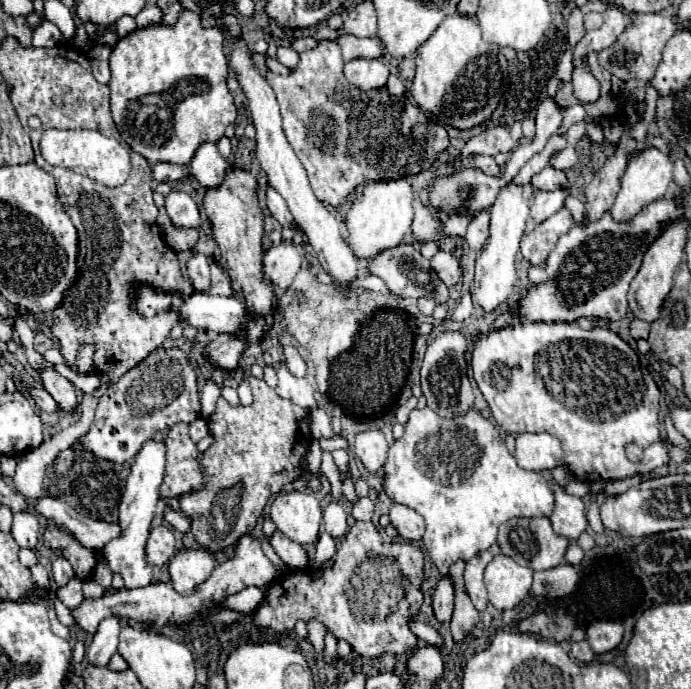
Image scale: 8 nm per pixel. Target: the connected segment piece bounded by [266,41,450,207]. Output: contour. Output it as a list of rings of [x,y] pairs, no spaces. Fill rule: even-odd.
[[[320,41],[318,47],[300,53],[298,65],[288,75],[268,73],[266,81],[276,93],[282,113],[284,133],[306,167],[310,185],[314,195],[322,203],[330,203],[338,207],[346,201],[348,193],[366,181],[388,181],[396,177],[416,175],[426,169],[426,159],[434,161],[438,153],[450,147],[450,137],[444,127],[438,123],[426,125],[424,111],[414,103],[414,99],[402,95],[392,95],[386,87],[362,91],[358,87],[350,87],[344,73],[344,61],[340,47],[334,41]]]

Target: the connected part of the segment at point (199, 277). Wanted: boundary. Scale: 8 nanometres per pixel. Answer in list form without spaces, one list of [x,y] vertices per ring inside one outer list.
[[[194,253],[190,257],[188,265],[186,265],[188,267],[188,277],[190,277],[192,285],[196,289],[202,289],[204,293],[208,293],[208,289],[210,289],[210,269],[208,269],[208,265],[210,265],[210,261],[202,253]]]

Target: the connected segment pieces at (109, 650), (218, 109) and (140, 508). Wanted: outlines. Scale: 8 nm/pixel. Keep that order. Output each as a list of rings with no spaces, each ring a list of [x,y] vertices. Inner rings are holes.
[[[108,617],[98,625],[94,639],[86,651],[86,659],[94,667],[104,667],[110,663],[110,657],[116,653],[118,647],[118,633],[120,633],[120,619]]]
[[[184,9],[178,23],[172,27],[150,25],[118,39],[110,55],[110,71],[112,79],[108,87],[112,119],[120,137],[148,163],[168,161],[188,165],[200,141],[218,141],[224,135],[224,129],[238,117],[238,109],[226,87],[228,59],[224,51],[224,33],[220,29],[204,29],[200,25],[200,15],[188,9]],[[160,93],[162,103],[158,103],[158,99],[152,101],[152,97]]]
[[[146,441],[144,447],[140,449],[140,453],[136,455],[136,461],[128,475],[126,489],[124,489],[124,495],[122,495],[122,501],[118,507],[122,533],[102,549],[110,569],[114,573],[122,575],[126,589],[146,587],[152,583],[152,567],[146,561],[146,541],[148,541],[150,523],[152,523],[152,517],[154,517],[154,511],[158,505],[158,487],[164,477],[164,465],[166,465],[164,453],[166,453],[164,443]]]

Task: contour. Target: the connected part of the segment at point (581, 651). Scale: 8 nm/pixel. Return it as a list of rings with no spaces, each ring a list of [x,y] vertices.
[[[578,641],[578,643],[572,643],[572,657],[582,661],[582,663],[590,663],[594,661],[594,653],[588,645],[588,641]]]

